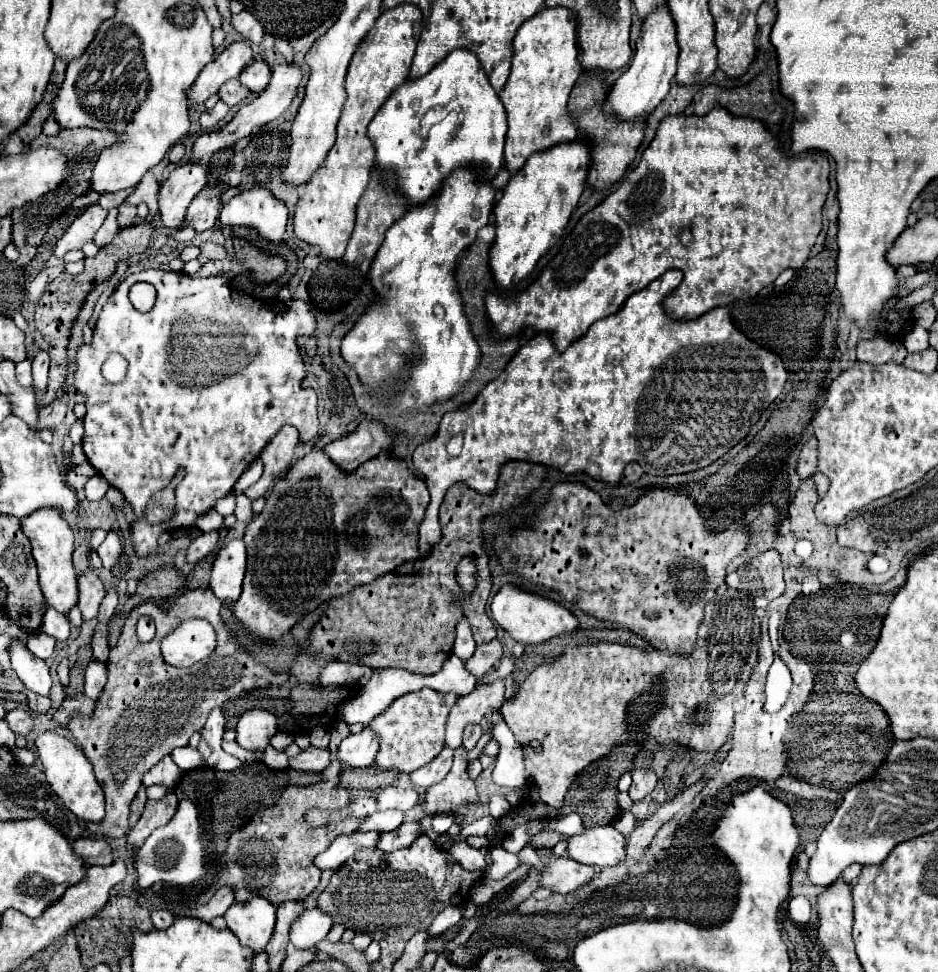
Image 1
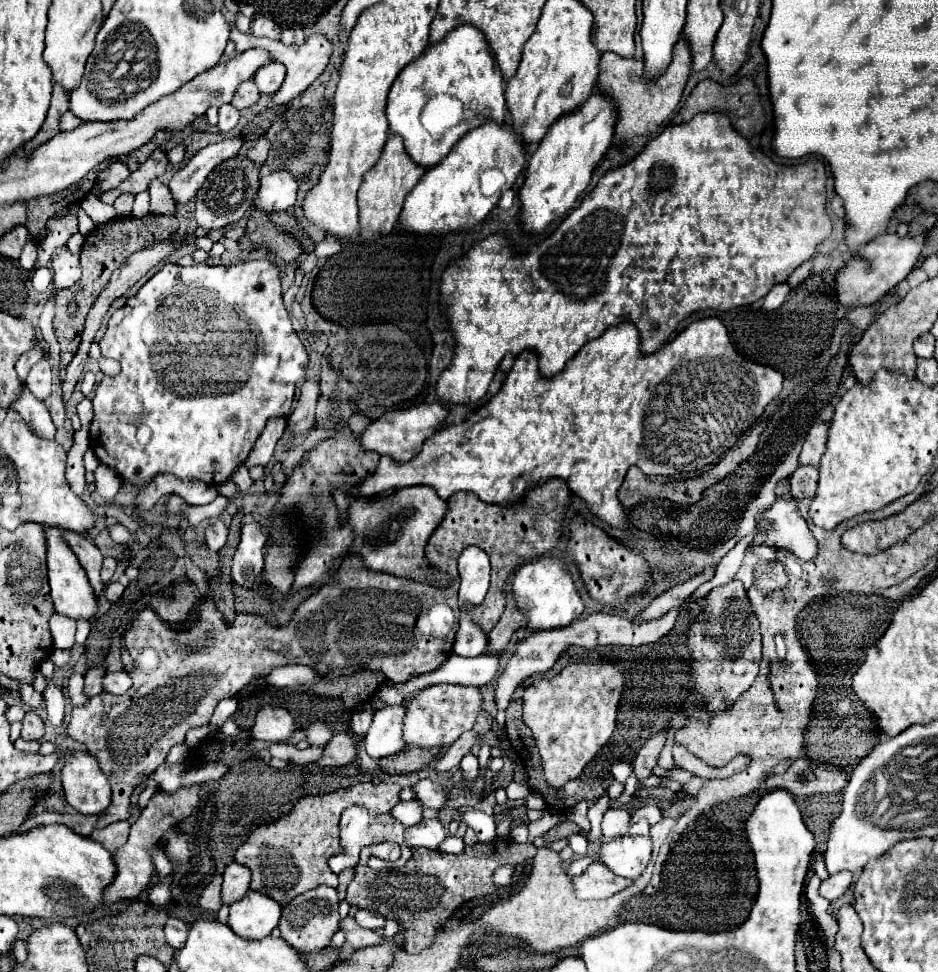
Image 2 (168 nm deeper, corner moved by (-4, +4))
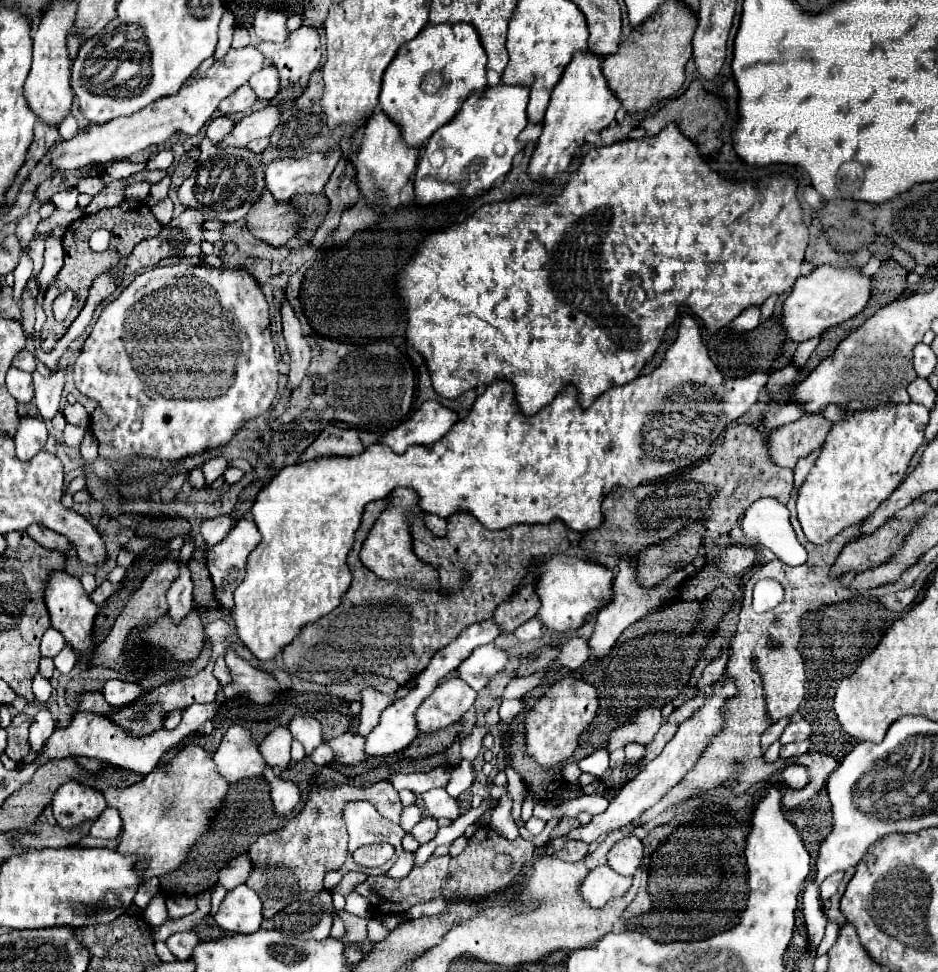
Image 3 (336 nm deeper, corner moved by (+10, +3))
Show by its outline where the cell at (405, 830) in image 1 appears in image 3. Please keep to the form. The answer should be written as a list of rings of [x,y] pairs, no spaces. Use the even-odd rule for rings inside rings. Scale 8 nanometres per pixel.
[[[430,816],[422,818],[422,820],[410,830],[410,834],[416,838],[418,844],[430,842],[430,840],[436,836],[436,832],[438,832],[438,824],[436,824],[436,820],[430,818]]]

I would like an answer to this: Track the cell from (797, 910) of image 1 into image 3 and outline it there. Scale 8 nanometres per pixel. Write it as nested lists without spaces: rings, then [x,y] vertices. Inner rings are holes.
[[[834,872],[834,874],[830,874],[830,876],[822,882],[822,886],[820,886],[820,898],[822,898],[822,900],[830,900],[830,898],[836,894],[842,876],[844,876],[842,872]]]

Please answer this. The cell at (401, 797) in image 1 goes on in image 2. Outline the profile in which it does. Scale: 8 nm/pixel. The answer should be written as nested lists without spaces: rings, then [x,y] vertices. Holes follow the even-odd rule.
[[[422,779],[414,785],[416,799],[424,803],[428,809],[442,809],[444,803],[448,801],[448,791],[452,787],[452,781],[448,783],[434,783],[430,779]]]

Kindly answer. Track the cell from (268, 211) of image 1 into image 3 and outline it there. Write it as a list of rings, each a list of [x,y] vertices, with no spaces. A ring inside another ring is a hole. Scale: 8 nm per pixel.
[[[342,152],[310,154],[300,160],[276,160],[264,168],[264,182],[274,200],[286,202],[294,194],[320,194]]]

